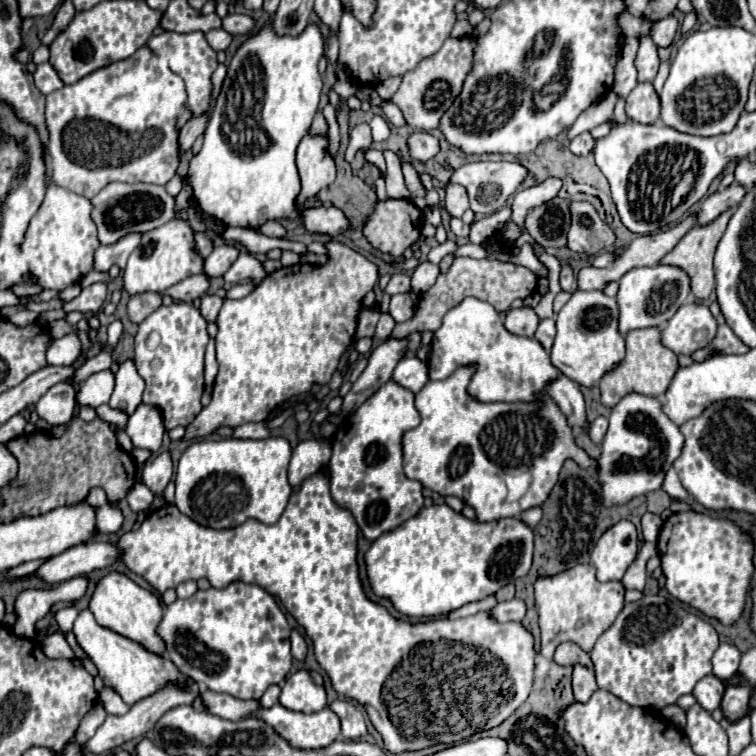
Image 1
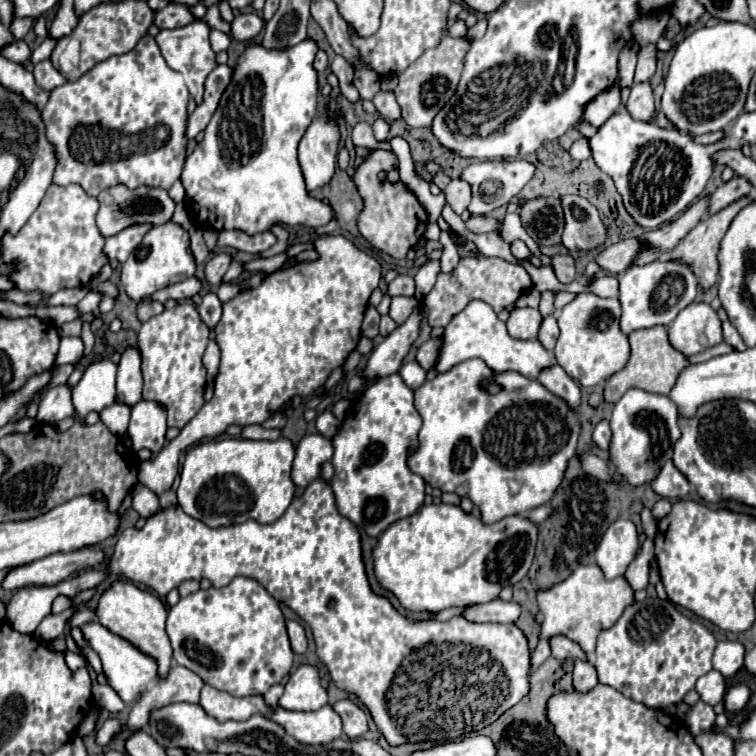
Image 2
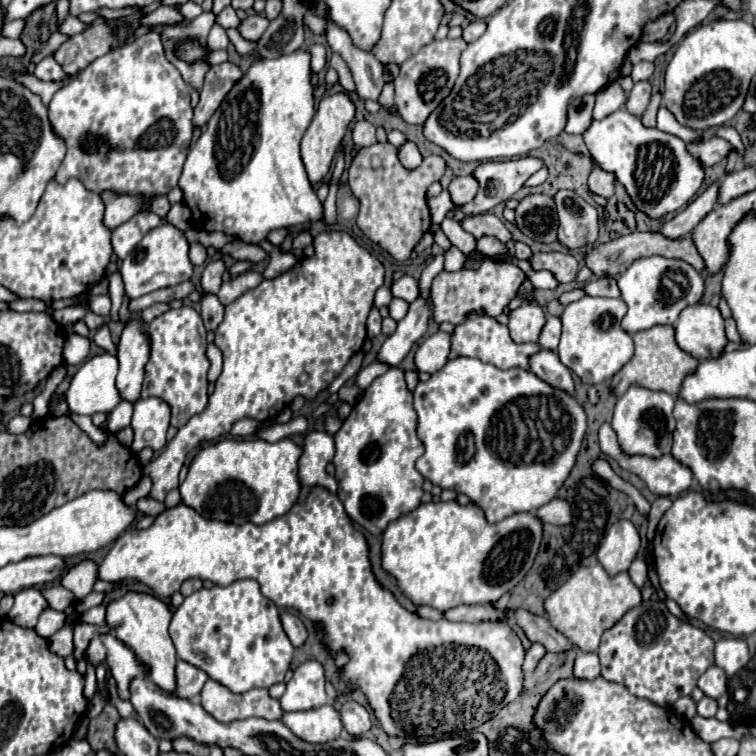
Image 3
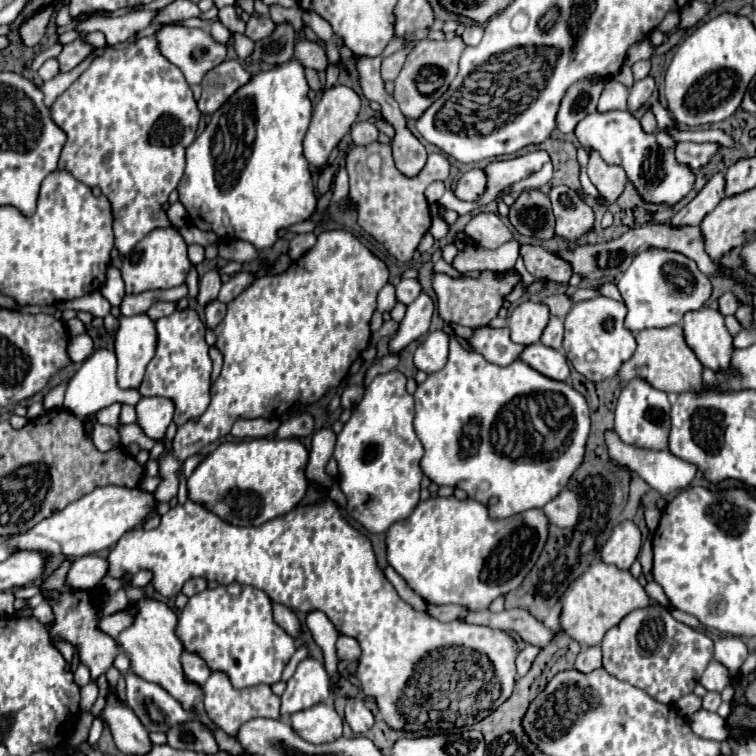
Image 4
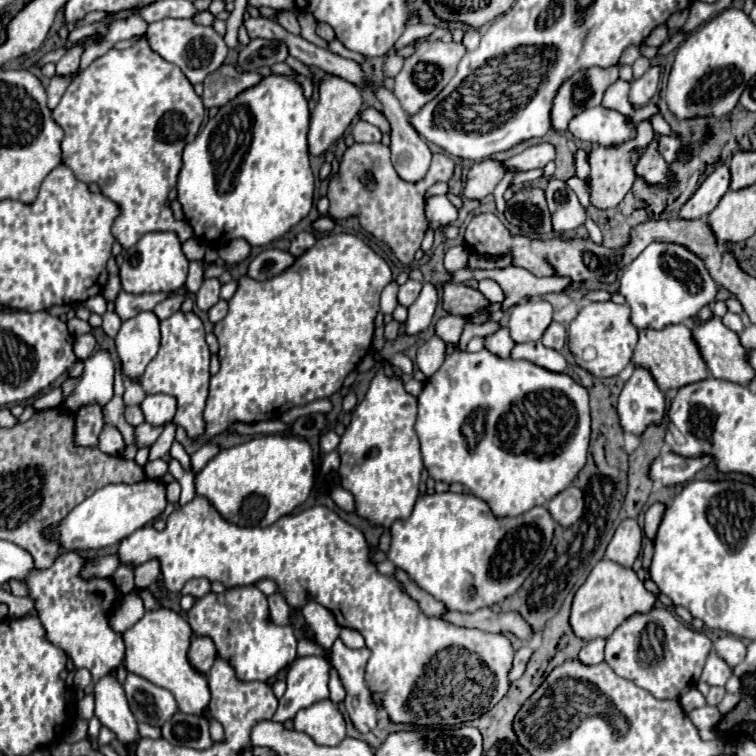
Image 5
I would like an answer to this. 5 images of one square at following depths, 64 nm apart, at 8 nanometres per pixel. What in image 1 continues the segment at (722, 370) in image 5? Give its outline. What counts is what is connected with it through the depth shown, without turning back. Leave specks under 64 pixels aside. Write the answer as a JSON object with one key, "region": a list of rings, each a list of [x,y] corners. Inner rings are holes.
{"region":[[[688,300],[672,320],[662,328],[664,346],[674,350],[676,354],[692,354],[704,348],[704,332],[708,342],[714,340],[718,330],[716,318],[712,316],[710,308],[704,304],[696,304]]]}

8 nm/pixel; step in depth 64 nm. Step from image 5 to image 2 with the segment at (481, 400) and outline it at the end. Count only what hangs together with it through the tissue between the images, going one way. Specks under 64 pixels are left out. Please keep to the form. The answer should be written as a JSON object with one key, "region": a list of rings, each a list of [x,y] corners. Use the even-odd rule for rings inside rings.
{"region":[[[464,360],[448,372],[438,374],[434,380],[424,382],[414,392],[414,406],[422,416],[422,428],[418,432],[420,448],[410,456],[408,466],[430,486],[440,488],[442,492],[456,492],[458,496],[466,494],[478,506],[484,524],[492,524],[510,514],[526,514],[542,504],[548,504],[564,478],[568,460],[576,454],[582,430],[576,410],[572,410],[560,396],[544,388],[536,378],[528,378],[512,370],[494,372],[482,360]],[[484,382],[498,384],[502,390],[498,394],[490,394],[484,388]],[[510,480],[522,482],[522,488],[512,492],[508,484]]]}

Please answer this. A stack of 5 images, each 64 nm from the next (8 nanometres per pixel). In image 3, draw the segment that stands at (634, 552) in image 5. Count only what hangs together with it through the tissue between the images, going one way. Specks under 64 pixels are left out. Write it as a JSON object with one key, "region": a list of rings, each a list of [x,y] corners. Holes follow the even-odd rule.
{"region":[[[618,520],[606,534],[600,550],[598,562],[606,568],[610,576],[626,572],[640,550],[640,534],[630,520]]]}

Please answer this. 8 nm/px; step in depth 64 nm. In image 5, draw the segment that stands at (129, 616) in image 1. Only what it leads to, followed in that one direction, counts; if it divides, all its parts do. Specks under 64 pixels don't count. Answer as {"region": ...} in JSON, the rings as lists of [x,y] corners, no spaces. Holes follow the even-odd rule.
{"region":[[[158,608],[146,612],[130,630],[124,632],[124,642],[128,644],[126,668],[146,680],[166,688],[178,702],[178,708],[184,714],[208,716],[210,718],[210,688],[208,676],[198,672],[188,660],[188,648],[192,640],[192,628],[188,620],[168,608]]]}

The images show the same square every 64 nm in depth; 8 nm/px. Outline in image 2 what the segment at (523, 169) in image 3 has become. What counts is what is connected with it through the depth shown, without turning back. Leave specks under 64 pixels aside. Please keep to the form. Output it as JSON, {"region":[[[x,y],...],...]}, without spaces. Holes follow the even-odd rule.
{"region":[[[484,160],[468,166],[462,172],[462,178],[472,184],[472,202],[468,206],[472,216],[490,214],[494,208],[508,204],[534,176],[536,166],[528,160]]]}

